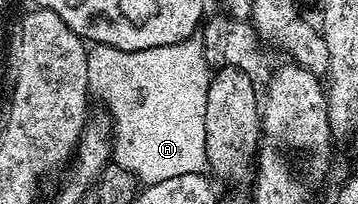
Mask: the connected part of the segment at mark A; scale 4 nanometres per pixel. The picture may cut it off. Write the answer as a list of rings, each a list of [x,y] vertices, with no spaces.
[[[185,39],[147,50],[120,50],[106,44],[93,44],[88,50],[89,94],[100,99],[112,115],[111,156],[113,162],[125,168],[143,183],[159,183],[187,173],[201,174],[206,162],[207,91],[212,73],[204,61],[201,48]]]

